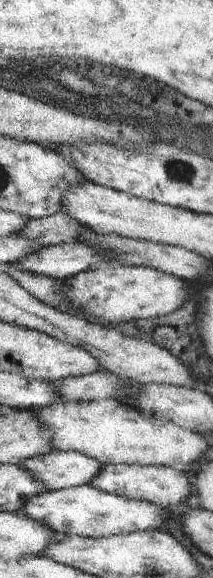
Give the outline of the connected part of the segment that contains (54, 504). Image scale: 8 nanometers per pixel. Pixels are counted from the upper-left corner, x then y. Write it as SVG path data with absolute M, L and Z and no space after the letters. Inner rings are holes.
M90 484L78 487L48 490L32 496L24 505L26 516L51 527L60 536L82 536L83 538L103 538L130 532L146 531L160 527L170 516L166 509L146 505L144 501L129 500L124 496L108 493Z

